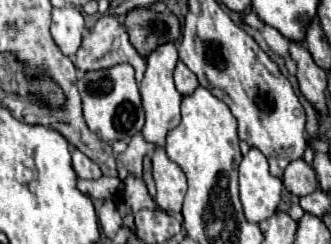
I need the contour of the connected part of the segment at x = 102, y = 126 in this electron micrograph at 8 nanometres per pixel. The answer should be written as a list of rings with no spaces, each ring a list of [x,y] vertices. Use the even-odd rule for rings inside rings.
[[[116,64],[108,70],[94,70],[82,74],[78,90],[84,100],[84,118],[88,128],[102,140],[128,140],[144,126],[144,110],[140,102],[138,84],[134,80],[134,68],[130,64]]]

